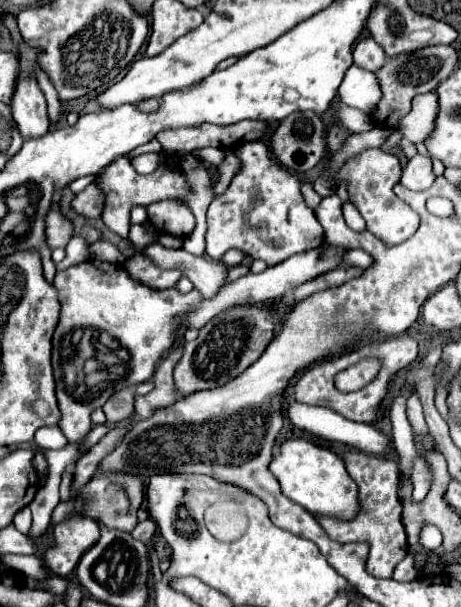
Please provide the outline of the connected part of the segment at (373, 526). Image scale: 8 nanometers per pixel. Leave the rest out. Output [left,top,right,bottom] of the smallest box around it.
[317,450,405,578]

